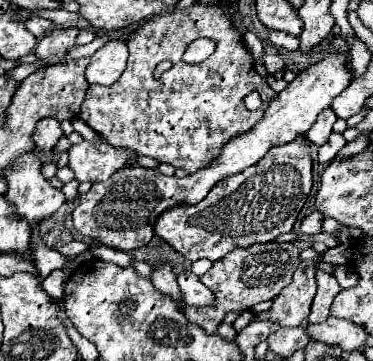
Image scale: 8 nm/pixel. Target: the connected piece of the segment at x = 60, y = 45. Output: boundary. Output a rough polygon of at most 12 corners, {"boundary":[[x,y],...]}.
{"boundary":[[76,28],[44,36],[34,54],[44,64],[62,62],[76,46]]}

